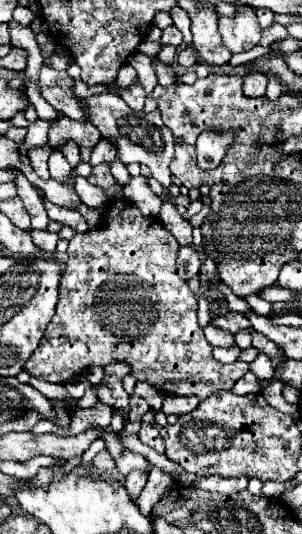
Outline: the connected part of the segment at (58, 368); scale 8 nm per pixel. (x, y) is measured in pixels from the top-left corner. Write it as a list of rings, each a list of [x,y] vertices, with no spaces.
[[[112,200],[108,202],[108,210],[106,210],[106,224],[100,230],[92,230],[92,232],[84,232],[84,234],[76,234],[70,240],[68,246],[68,262],[66,262],[66,270],[62,272],[62,280],[60,280],[60,298],[56,304],[56,314],[52,316],[40,346],[34,350],[34,354],[30,356],[30,360],[26,362],[24,370],[28,370],[32,376],[42,378],[46,382],[54,382],[54,384],[64,384],[68,380],[78,380],[80,374],[92,366],[108,366],[114,362],[124,362],[130,366],[130,376],[136,378],[138,382],[148,382],[150,386],[154,386],[156,390],[164,392],[164,394],[174,394],[174,396],[198,396],[200,400],[204,400],[206,396],[210,396],[210,388],[212,390],[232,390],[234,382],[238,378],[242,378],[248,372],[248,364],[242,360],[236,360],[232,364],[222,364],[218,360],[214,360],[212,356],[212,344],[208,344],[208,340],[204,340],[202,328],[198,324],[198,316],[196,316],[196,296],[190,292],[188,284],[176,274],[176,254],[178,254],[180,244],[176,242],[176,238],[164,230],[164,226],[160,224],[158,218],[146,218],[142,216],[142,212],[138,208],[134,208],[128,200]]]

